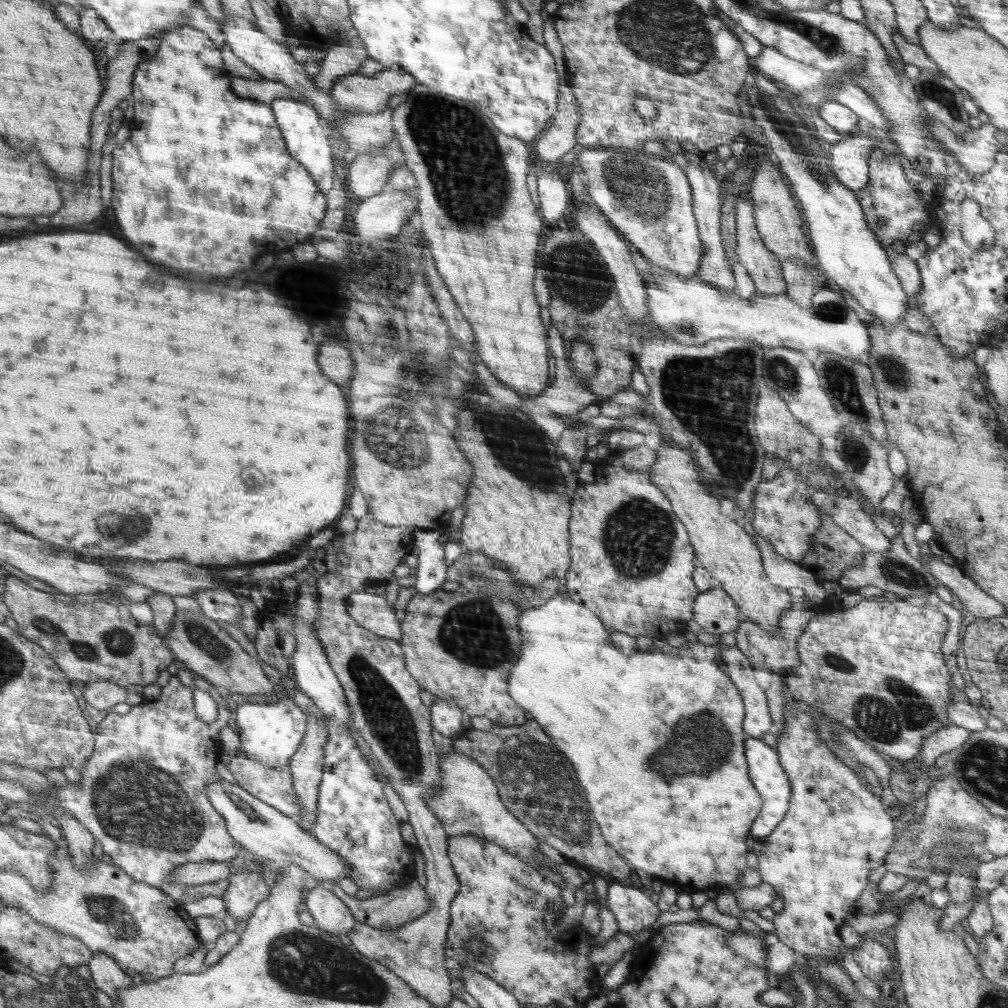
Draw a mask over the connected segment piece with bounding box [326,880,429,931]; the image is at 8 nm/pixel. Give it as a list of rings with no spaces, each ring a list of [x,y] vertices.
[[[326,880],[326,886],[350,909],[357,922],[379,930],[392,930],[393,926],[402,927],[406,923],[414,921],[429,907],[429,896],[427,896],[426,887],[422,887],[416,880],[412,880],[404,887],[397,887],[391,893],[368,899],[358,899],[348,895],[342,891],[338,882]]]

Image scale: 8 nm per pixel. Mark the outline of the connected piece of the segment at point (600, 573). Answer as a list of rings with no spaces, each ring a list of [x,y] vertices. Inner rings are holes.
[[[611,453],[605,458],[598,458],[597,461],[594,461],[594,465],[595,480],[591,484],[580,484],[578,489],[572,492],[570,518],[571,566],[566,576],[567,596],[574,602],[582,602],[590,610],[596,610],[596,614],[600,614],[603,624],[608,624],[607,630],[609,632],[624,632],[624,634],[635,638],[642,635],[666,638],[671,631],[684,631],[687,627],[686,622],[694,617],[695,598],[700,593],[693,578],[695,568],[692,560],[694,560],[695,550],[692,550],[692,546],[690,546],[691,540],[688,540],[687,527],[682,526],[683,522],[680,522],[672,512],[673,506],[670,506],[667,495],[656,487],[649,467],[638,472],[627,470],[624,467],[621,453]]]

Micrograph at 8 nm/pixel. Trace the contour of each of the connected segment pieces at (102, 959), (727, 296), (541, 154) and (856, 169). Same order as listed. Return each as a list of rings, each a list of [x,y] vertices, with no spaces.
[[[94,952],[94,956],[87,965],[90,967],[94,984],[108,994],[114,1003],[119,1003],[117,990],[130,988],[133,985],[132,978],[126,975],[125,970],[116,965],[116,960],[107,954]]]
[[[648,266],[640,275],[644,275],[645,291],[647,294],[646,306],[649,310],[651,322],[667,336],[680,345],[690,347],[702,347],[712,340],[721,339],[748,339],[756,343],[764,350],[783,347],[802,351],[806,354],[818,352],[830,352],[846,358],[863,362],[872,352],[870,332],[866,332],[864,322],[858,322],[856,314],[848,304],[844,302],[842,293],[828,289],[828,286],[819,286],[811,298],[810,307],[801,307],[795,299],[790,298],[787,293],[763,295],[754,293],[749,299],[742,298],[736,293],[721,291],[710,283],[704,283],[693,278],[682,278],[678,275],[664,274],[665,270],[659,267]]]
[[[565,81],[562,85],[558,109],[555,121],[534,143],[534,152],[540,159],[541,165],[546,168],[560,162],[566,152],[579,148],[575,132],[581,119],[581,108],[576,102],[571,86]]]
[[[859,128],[830,145],[829,159],[836,178],[855,192],[866,188],[870,180],[870,156],[876,148],[884,148],[880,139]]]

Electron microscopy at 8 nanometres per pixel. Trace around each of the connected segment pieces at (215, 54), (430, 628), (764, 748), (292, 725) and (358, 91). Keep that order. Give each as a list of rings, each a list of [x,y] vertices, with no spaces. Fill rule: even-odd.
[[[189,26],[170,29],[163,33],[158,44],[157,50],[154,51],[156,54],[150,60],[143,60],[134,73],[133,89],[130,94],[130,98],[134,102],[134,117],[129,121],[130,138],[122,146],[114,148],[114,152],[110,154],[114,156],[112,210],[116,214],[116,220],[124,232],[126,240],[132,242],[132,246],[136,246],[136,250],[140,250],[140,254],[146,254],[146,256],[154,254],[152,260],[160,260],[160,262],[166,260],[174,270],[182,270],[182,272],[196,270],[196,274],[202,274],[204,278],[210,278],[214,274],[218,278],[220,276],[230,278],[230,276],[234,276],[234,272],[244,272],[244,270],[252,268],[252,264],[256,262],[258,256],[262,256],[262,252],[278,252],[284,248],[294,248],[294,244],[301,244],[300,242],[292,242],[292,240],[310,240],[310,234],[313,235],[316,230],[319,230],[320,221],[324,218],[327,199],[316,186],[315,179],[312,178],[307,167],[302,166],[287,149],[286,139],[278,128],[278,122],[271,105],[254,102],[254,99],[240,98],[238,106],[236,106],[236,114],[234,114],[236,98],[230,92],[230,88],[224,90],[224,62],[221,51],[215,47],[208,35],[200,30]],[[234,118],[236,118],[236,122],[244,122],[244,130],[248,130],[248,132],[236,132]]]
[[[552,575],[544,580],[544,582],[542,582],[542,588],[537,590],[536,594],[538,594],[538,596],[533,596],[530,599],[524,599],[524,604],[522,604],[522,602],[520,602],[520,604],[512,604],[512,602],[508,602],[508,600],[512,599],[498,598],[498,600],[496,600],[496,598],[492,598],[493,595],[487,593],[468,592],[466,590],[445,591],[441,587],[434,589],[428,594],[416,593],[405,607],[405,618],[401,621],[403,636],[398,640],[403,646],[404,654],[407,655],[408,670],[414,678],[422,684],[424,690],[432,693],[432,695],[438,697],[438,699],[456,702],[456,705],[460,707],[462,713],[464,713],[464,715],[466,714],[466,716],[486,717],[487,719],[490,719],[494,725],[499,727],[521,726],[522,724],[525,724],[527,722],[526,711],[524,711],[522,707],[518,706],[518,704],[512,700],[512,697],[508,695],[508,675],[514,666],[514,662],[516,662],[516,660],[520,658],[520,654],[522,654],[523,639],[522,633],[519,630],[518,620],[516,620],[516,618],[518,618],[518,616],[522,616],[522,614],[520,614],[522,610],[543,605],[545,603],[544,600],[548,601],[552,597],[557,596],[559,594],[559,584],[557,578]]]
[[[748,738],[747,766],[752,766],[751,781],[756,782],[756,786],[760,786],[759,793],[763,797],[760,818],[756,818],[756,826],[752,828],[752,836],[755,839],[761,840],[763,837],[771,836],[774,828],[782,823],[789,809],[791,788],[788,782],[788,775],[784,772],[782,765],[780,765],[780,761],[778,761],[778,753],[768,744],[765,744],[761,738]]]
[[[288,694],[280,697],[272,704],[247,703],[236,710],[236,732],[240,738],[241,754],[252,761],[276,767],[289,765],[307,733],[306,718],[300,708],[288,700]]]
[[[400,68],[386,69],[366,77],[360,72],[341,76],[332,87],[331,94],[338,101],[339,110],[380,112],[386,110],[389,100],[396,94],[407,93],[414,85],[415,77]]]

